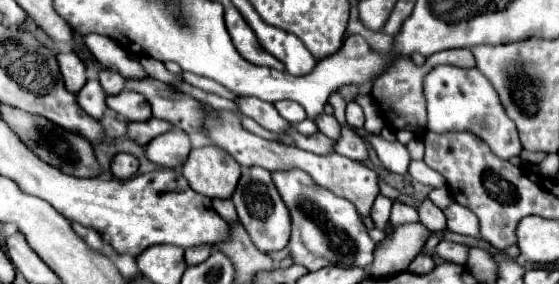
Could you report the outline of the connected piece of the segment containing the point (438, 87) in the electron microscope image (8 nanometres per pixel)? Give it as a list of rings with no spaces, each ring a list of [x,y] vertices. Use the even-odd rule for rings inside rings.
[[[436,66],[424,78],[424,98],[428,108],[428,130],[430,132],[462,132],[470,130],[480,136],[492,152],[500,158],[514,158],[522,152],[518,130],[504,112],[496,90],[478,68],[456,68]]]

